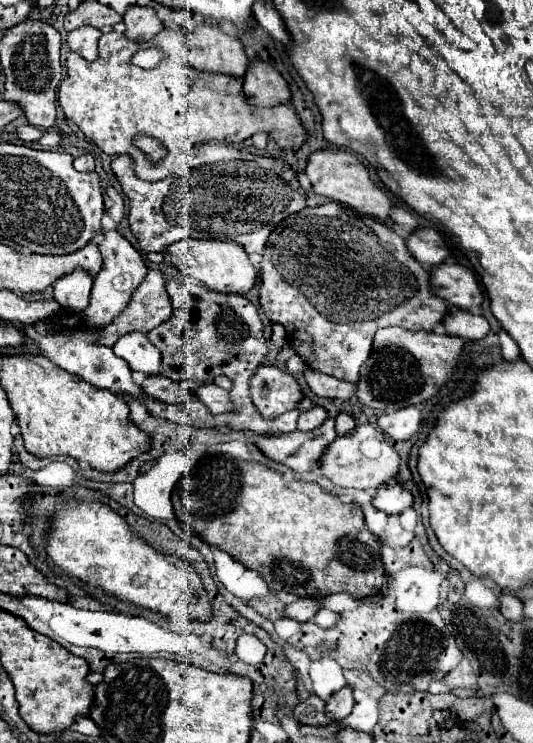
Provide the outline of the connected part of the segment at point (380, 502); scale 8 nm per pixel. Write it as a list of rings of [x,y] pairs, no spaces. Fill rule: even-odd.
[[[384,484],[378,488],[372,504],[376,510],[382,510],[386,514],[400,514],[412,506],[412,494],[400,484]]]

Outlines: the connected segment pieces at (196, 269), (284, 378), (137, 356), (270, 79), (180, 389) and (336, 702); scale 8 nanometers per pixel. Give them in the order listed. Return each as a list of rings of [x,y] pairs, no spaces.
[[[184,238],[168,246],[166,250],[168,262],[176,266],[182,274],[192,276],[214,292],[238,292],[244,294],[256,284],[256,270],[248,260],[246,250],[236,242],[220,242],[220,240],[196,240]]]
[[[262,364],[250,378],[250,398],[262,418],[274,420],[280,414],[294,410],[304,394],[288,372]]]
[[[144,332],[126,334],[116,342],[112,350],[116,356],[124,358],[132,370],[146,376],[160,374],[160,350],[156,350],[156,346],[148,342]]]
[[[252,60],[248,64],[244,74],[244,94],[252,106],[278,106],[288,104],[290,100],[290,90],[282,74],[262,60]]]
[[[164,376],[146,378],[142,382],[142,390],[148,398],[154,398],[166,404],[180,404],[192,396],[190,392],[186,392],[186,388],[180,382],[172,382],[170,378],[164,378]]]
[[[344,686],[342,690],[334,692],[328,702],[326,702],[326,716],[334,718],[334,720],[344,720],[354,706],[354,698],[352,698],[352,688]]]

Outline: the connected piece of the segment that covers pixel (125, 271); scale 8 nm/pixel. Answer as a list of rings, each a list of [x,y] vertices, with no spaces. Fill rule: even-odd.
[[[110,230],[104,236],[106,238],[100,244],[100,252],[102,252],[102,258],[104,258],[104,266],[94,276],[90,304],[82,312],[84,314],[84,322],[88,322],[88,326],[92,326],[92,328],[106,326],[106,322],[110,322],[116,314],[120,314],[120,310],[124,310],[124,306],[128,304],[132,292],[140,286],[140,282],[148,274],[148,268],[146,268],[142,256],[140,256],[140,252],[136,248],[132,248],[132,244],[122,234],[118,234],[116,230]]]

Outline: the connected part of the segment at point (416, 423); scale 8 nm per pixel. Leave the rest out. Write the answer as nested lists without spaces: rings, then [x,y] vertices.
[[[416,406],[402,408],[392,414],[382,414],[376,420],[376,428],[394,440],[408,440],[420,428],[422,414]]]

